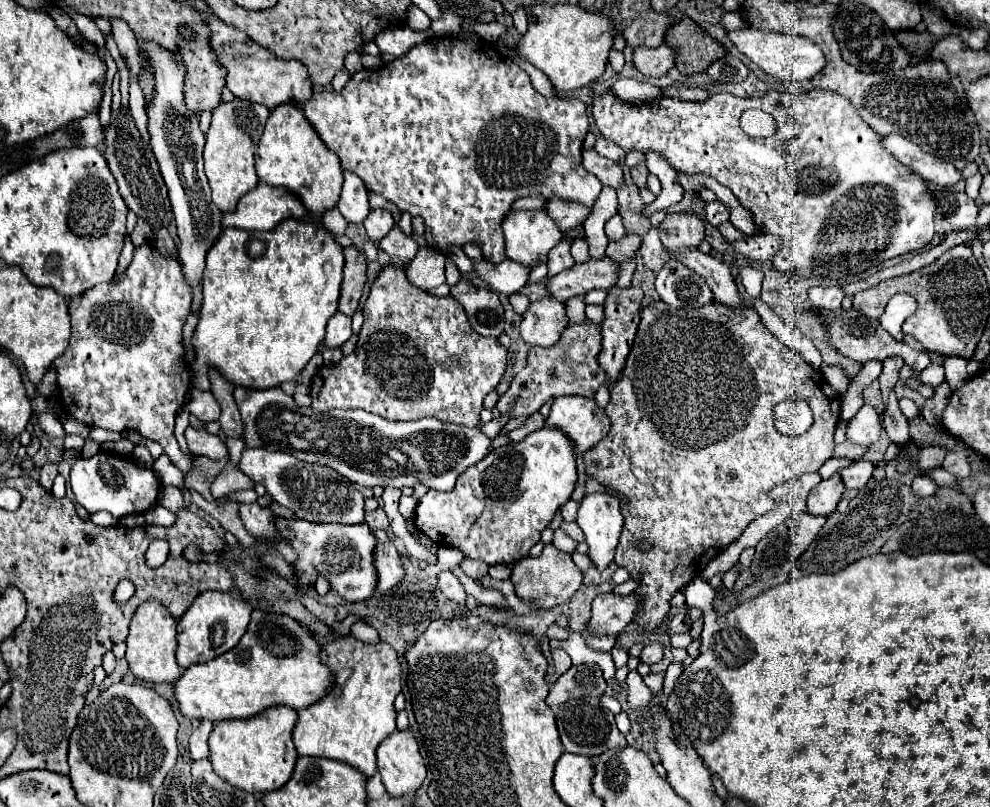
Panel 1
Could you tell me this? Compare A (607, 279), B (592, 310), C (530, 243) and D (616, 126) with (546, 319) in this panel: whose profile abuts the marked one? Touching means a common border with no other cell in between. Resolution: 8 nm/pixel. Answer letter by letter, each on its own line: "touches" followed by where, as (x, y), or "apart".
A: touches (556, 299)
B: apart
C: apart
D: apart

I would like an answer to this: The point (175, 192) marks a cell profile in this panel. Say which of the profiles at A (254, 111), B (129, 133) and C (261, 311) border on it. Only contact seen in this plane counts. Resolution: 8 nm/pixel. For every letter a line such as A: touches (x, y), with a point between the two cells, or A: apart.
A: touches (207, 177)
B: touches (163, 180)
C: touches (203, 270)

